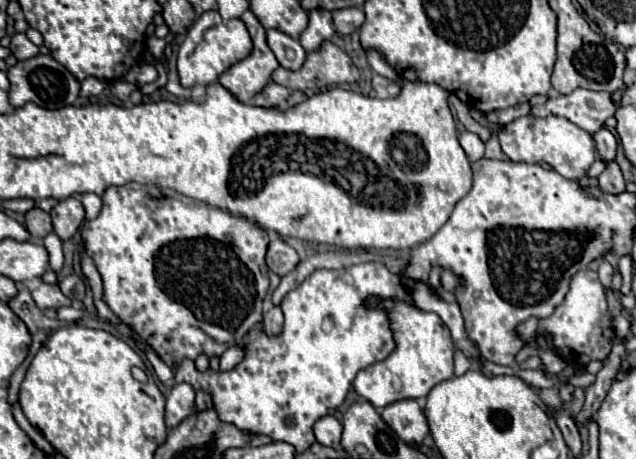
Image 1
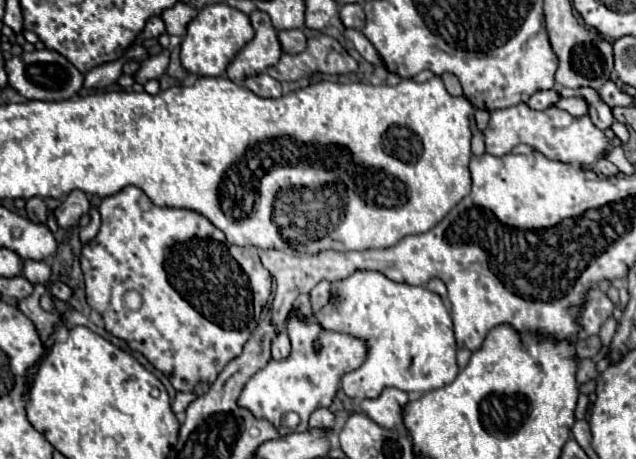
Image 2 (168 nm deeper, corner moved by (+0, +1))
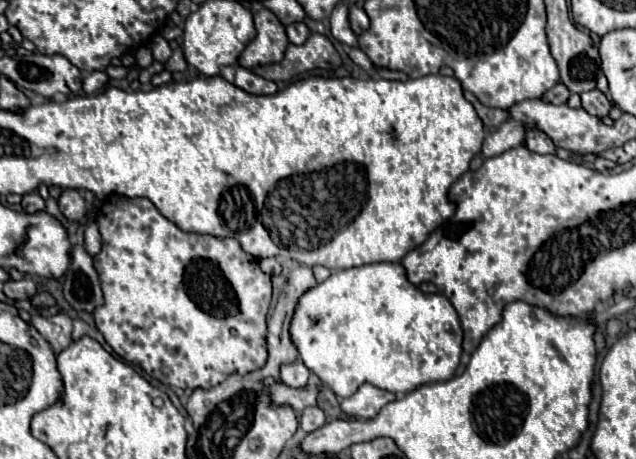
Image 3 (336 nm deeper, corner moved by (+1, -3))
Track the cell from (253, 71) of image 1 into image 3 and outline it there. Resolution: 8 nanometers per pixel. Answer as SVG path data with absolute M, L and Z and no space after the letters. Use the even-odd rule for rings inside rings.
M262 8L254 14L254 24L256 24L256 38L246 46L242 52L238 64L252 70L256 66L266 66L266 64L276 64L284 58L284 50L288 46L288 38L284 32L284 26L278 22L278 18Z

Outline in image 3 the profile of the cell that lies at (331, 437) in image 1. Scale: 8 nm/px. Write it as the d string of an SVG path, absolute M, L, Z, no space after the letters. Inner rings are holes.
M318 406L306 408L306 410L302 412L302 418L300 418L300 426L302 426L304 432L312 432L312 430L316 430L316 428L320 428L324 422L326 422L324 412L322 412Z

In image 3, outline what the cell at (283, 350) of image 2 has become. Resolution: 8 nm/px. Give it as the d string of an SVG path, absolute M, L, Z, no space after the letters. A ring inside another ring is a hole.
M292 362L292 364L282 364L280 366L280 380L286 382L288 386L294 386L294 388L304 386L308 376L310 376L310 370L300 362Z

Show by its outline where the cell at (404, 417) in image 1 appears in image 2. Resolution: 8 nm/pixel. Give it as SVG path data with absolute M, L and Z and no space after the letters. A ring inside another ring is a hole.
M385 388L377 398L365 398L361 402L361 410L369 414L373 422L383 428L399 428L401 426L401 406L409 402L407 394L397 388Z

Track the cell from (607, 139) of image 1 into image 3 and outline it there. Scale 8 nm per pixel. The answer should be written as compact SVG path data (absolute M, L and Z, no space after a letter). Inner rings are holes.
M594 88L594 90L590 90L590 92L582 92L580 98L582 98L582 108L584 108L588 114L592 114L592 116L596 116L596 118L608 116L608 112L610 112L610 100L608 100L600 90Z

